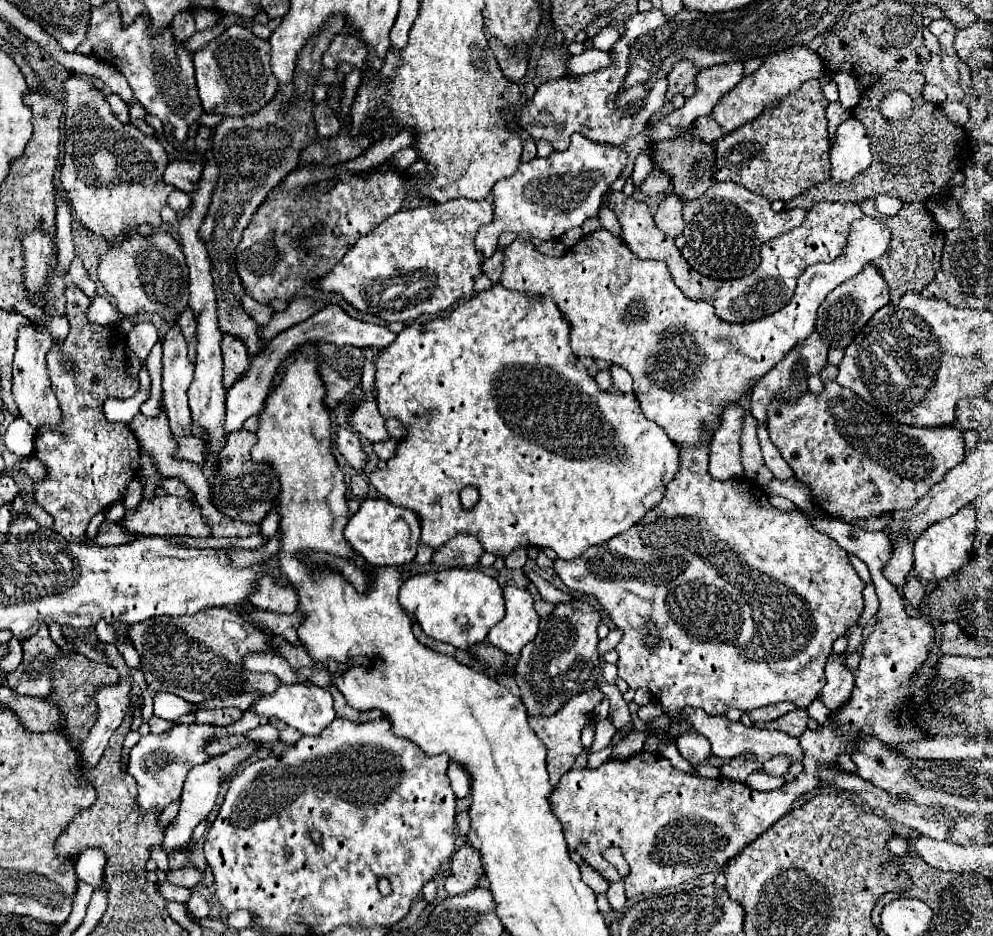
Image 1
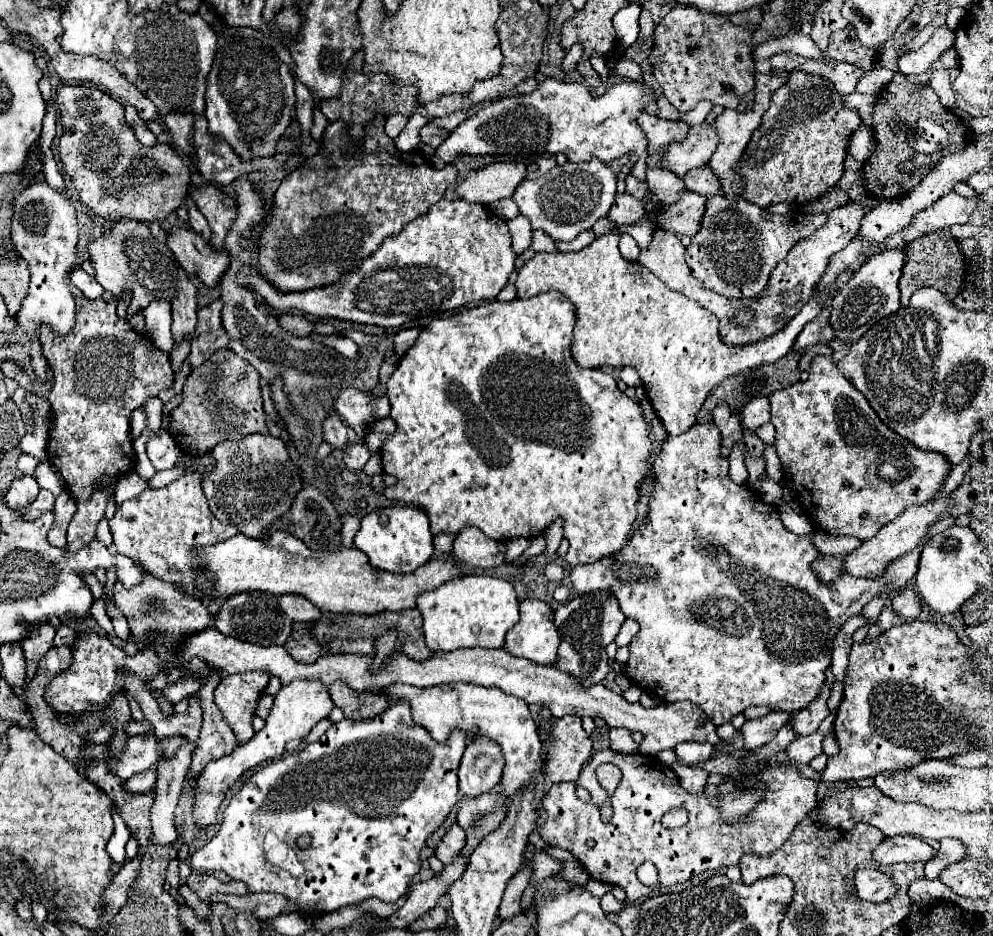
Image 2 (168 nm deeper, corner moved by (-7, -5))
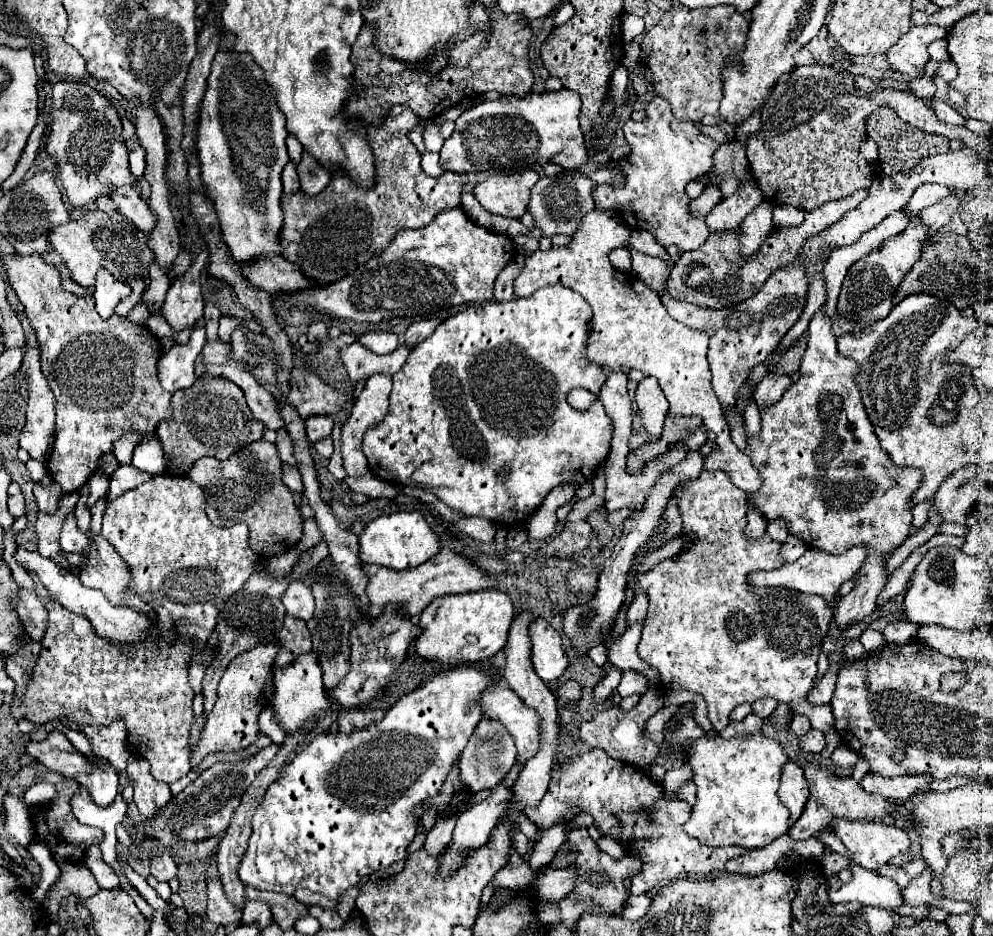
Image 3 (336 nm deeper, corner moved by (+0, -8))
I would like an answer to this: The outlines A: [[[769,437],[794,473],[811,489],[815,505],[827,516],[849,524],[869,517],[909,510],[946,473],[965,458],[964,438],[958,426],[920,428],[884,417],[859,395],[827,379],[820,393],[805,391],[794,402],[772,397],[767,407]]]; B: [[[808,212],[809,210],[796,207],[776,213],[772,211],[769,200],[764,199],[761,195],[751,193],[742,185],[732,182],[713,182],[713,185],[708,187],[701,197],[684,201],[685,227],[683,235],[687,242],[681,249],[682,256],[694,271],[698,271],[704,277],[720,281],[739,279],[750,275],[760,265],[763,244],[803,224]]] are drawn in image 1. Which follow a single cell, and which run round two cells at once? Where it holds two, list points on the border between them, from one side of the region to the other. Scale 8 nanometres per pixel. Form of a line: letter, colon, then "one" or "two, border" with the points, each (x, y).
A: one
B: one

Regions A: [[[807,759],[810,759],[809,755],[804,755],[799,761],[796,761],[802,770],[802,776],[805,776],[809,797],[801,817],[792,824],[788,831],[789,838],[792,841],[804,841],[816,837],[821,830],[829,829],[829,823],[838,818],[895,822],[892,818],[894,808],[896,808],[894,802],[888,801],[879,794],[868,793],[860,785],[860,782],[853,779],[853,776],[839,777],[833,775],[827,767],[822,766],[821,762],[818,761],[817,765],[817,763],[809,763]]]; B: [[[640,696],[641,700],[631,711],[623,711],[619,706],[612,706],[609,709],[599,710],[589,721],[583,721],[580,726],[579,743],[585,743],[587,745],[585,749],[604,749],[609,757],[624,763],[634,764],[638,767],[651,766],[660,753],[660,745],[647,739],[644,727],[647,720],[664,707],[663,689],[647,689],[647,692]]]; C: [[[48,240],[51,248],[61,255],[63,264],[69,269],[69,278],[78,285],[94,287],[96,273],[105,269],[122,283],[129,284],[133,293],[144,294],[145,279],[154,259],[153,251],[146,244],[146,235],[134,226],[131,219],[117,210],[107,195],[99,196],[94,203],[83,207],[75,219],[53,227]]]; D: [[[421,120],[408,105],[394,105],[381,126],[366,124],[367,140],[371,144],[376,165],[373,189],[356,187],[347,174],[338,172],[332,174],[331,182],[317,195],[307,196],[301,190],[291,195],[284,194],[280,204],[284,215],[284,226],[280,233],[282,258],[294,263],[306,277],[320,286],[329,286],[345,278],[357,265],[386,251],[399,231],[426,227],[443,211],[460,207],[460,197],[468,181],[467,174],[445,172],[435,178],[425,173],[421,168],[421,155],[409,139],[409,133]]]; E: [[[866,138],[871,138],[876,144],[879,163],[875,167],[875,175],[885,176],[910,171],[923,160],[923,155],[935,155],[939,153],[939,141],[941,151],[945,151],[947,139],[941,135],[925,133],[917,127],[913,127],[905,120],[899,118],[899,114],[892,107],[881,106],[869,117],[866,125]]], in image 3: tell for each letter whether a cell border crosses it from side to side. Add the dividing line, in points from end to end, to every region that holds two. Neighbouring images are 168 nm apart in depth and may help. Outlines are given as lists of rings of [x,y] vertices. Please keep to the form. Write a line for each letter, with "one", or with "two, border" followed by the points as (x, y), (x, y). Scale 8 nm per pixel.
A: one
B: one
C: one
D: one
E: one

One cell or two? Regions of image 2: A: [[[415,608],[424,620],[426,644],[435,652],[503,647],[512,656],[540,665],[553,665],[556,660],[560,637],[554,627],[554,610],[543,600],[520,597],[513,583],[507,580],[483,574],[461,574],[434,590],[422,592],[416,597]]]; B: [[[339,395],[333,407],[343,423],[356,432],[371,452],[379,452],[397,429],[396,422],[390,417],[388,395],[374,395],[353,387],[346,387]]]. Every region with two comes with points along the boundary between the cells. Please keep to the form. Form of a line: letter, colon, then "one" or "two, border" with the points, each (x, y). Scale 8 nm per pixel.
A: two, border (520, 597), (518, 599), (517, 621), (505, 633), (503, 646)
B: two, border (389, 416), (378, 419), (362, 439)

